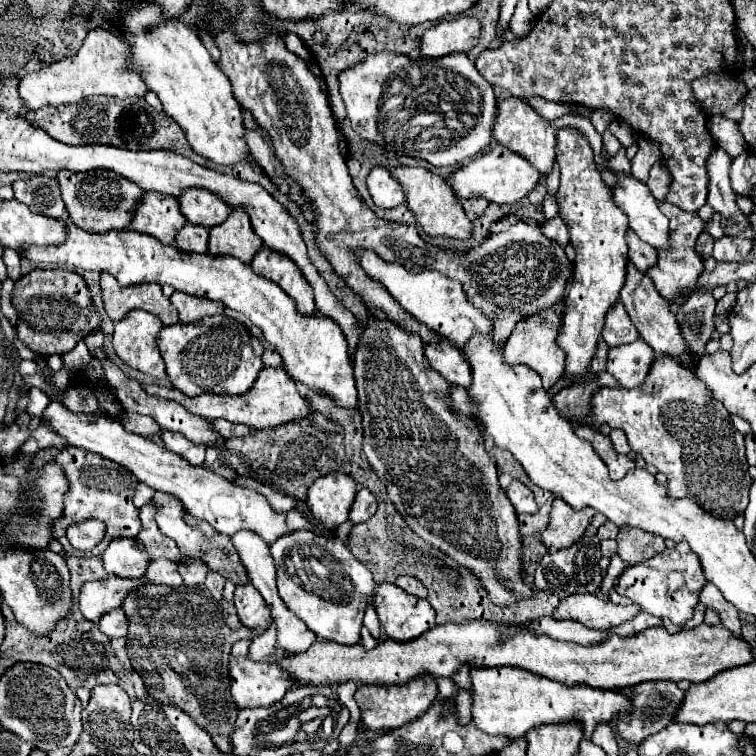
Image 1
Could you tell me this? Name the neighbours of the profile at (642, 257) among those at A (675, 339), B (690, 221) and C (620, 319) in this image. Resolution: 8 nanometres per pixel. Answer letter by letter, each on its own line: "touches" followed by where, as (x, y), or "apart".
A: touches (636, 266)
B: touches (656, 262)
C: apart

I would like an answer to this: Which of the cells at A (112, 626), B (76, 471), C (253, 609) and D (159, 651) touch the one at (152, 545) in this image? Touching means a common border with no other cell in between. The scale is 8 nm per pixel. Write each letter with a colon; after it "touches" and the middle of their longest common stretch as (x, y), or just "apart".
A: apart
B: touches (140, 522)
C: apart
D: apart

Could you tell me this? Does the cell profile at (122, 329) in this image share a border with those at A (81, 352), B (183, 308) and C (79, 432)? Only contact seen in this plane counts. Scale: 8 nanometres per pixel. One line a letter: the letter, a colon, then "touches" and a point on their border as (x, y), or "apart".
A: apart
B: apart
C: apart

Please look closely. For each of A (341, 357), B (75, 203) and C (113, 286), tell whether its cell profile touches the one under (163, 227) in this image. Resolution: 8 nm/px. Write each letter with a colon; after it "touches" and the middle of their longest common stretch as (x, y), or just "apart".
A: touches (150, 235)
B: touches (135, 209)
C: apart

